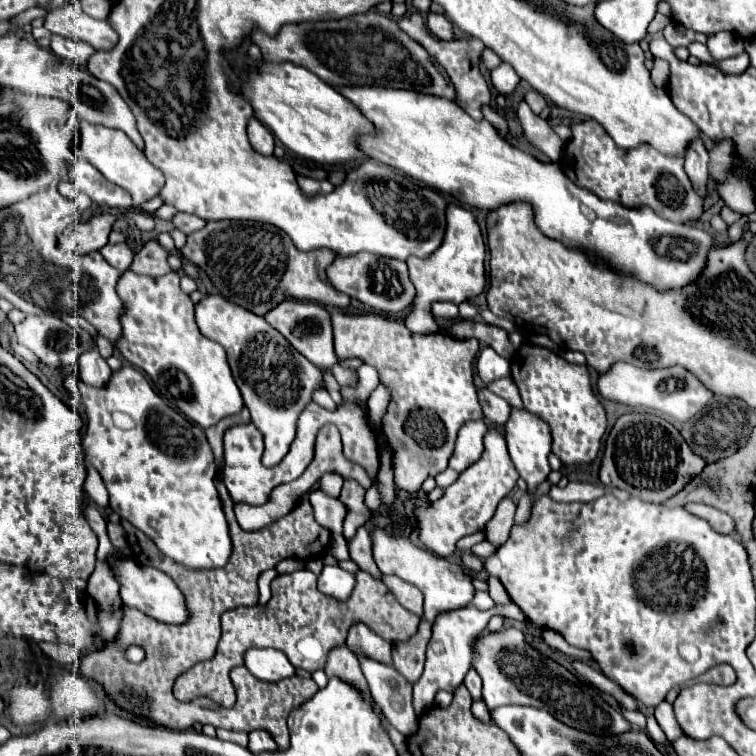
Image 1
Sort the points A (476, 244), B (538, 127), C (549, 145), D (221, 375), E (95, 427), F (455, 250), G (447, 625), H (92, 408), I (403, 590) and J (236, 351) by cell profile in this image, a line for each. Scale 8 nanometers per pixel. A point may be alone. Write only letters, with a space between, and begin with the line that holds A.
A F
B C
D
E H
G
I
J

